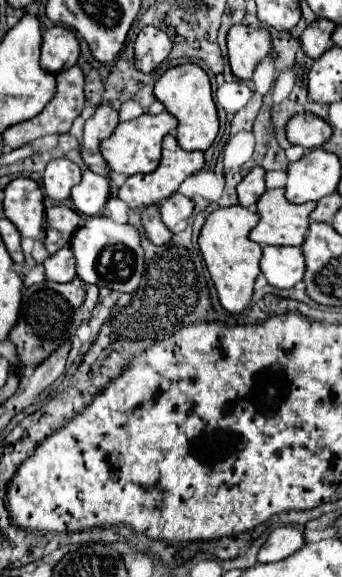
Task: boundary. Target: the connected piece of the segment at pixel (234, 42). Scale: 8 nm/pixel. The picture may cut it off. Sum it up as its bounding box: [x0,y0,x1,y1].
[226,25,272,79]

